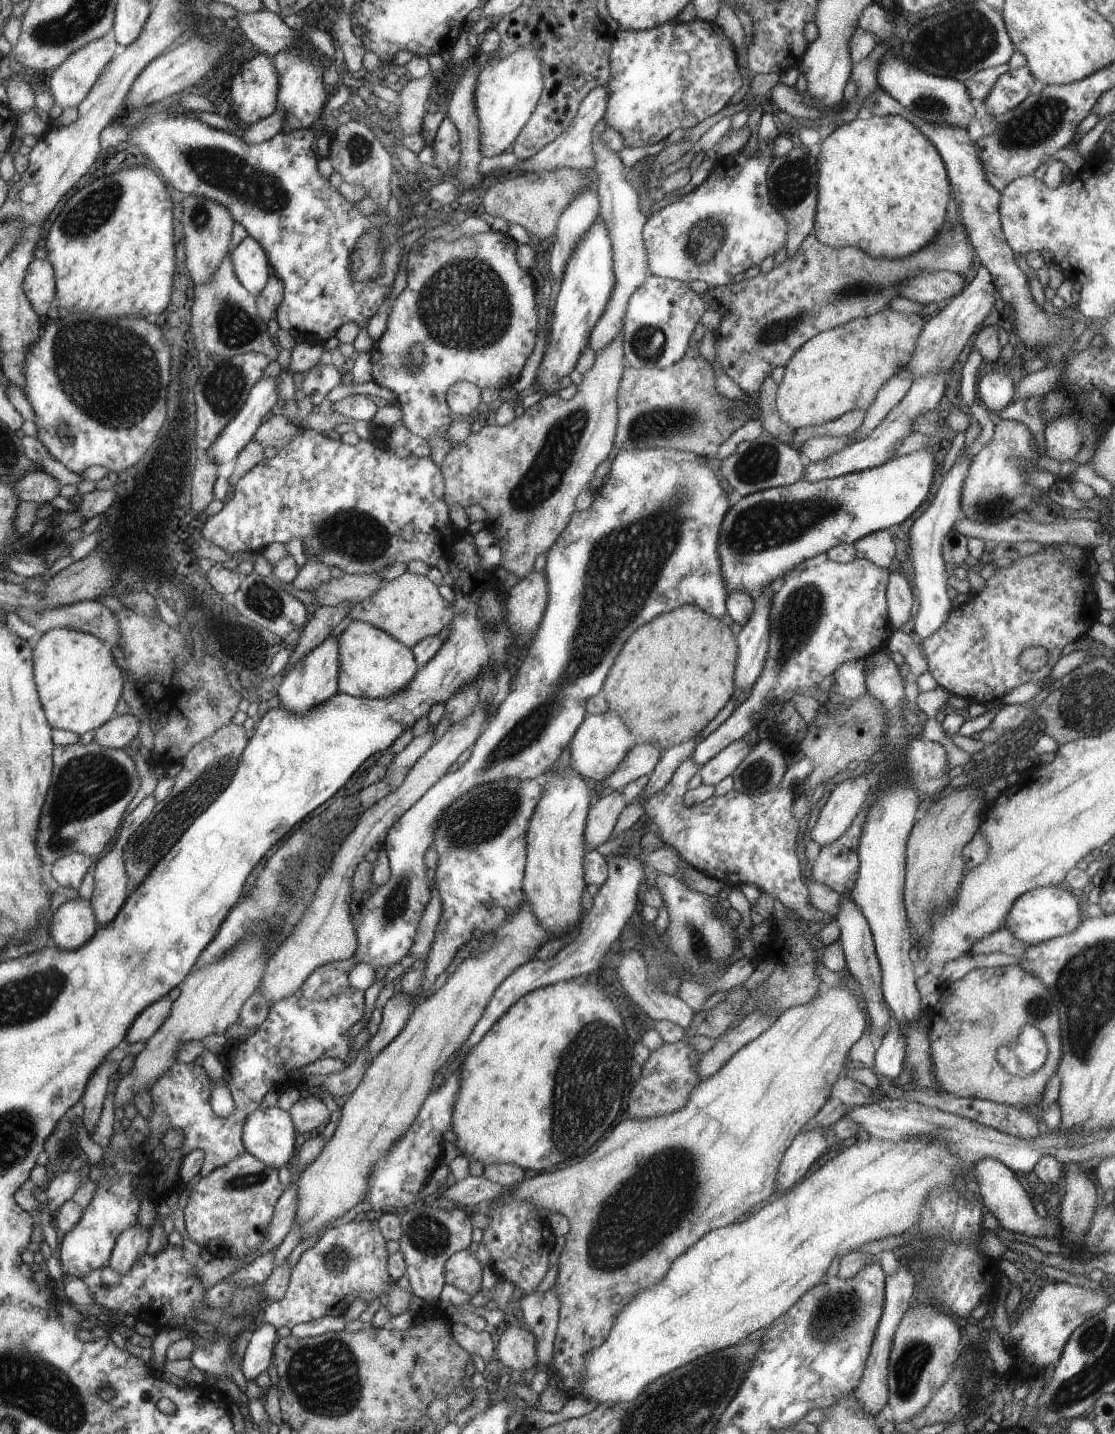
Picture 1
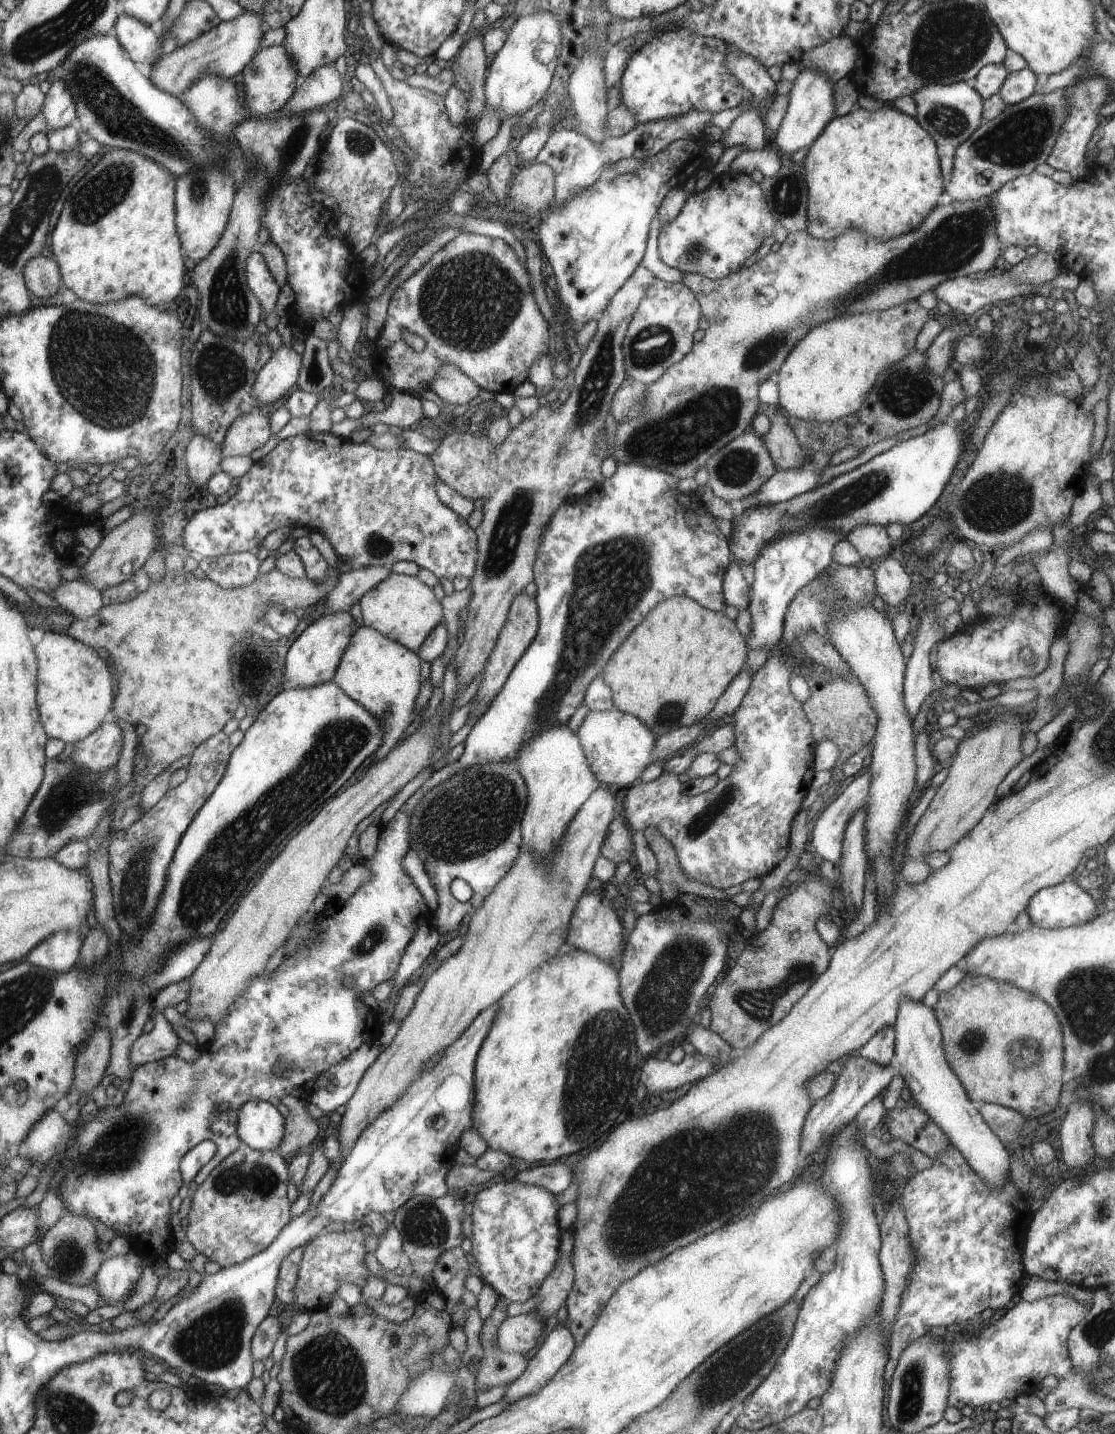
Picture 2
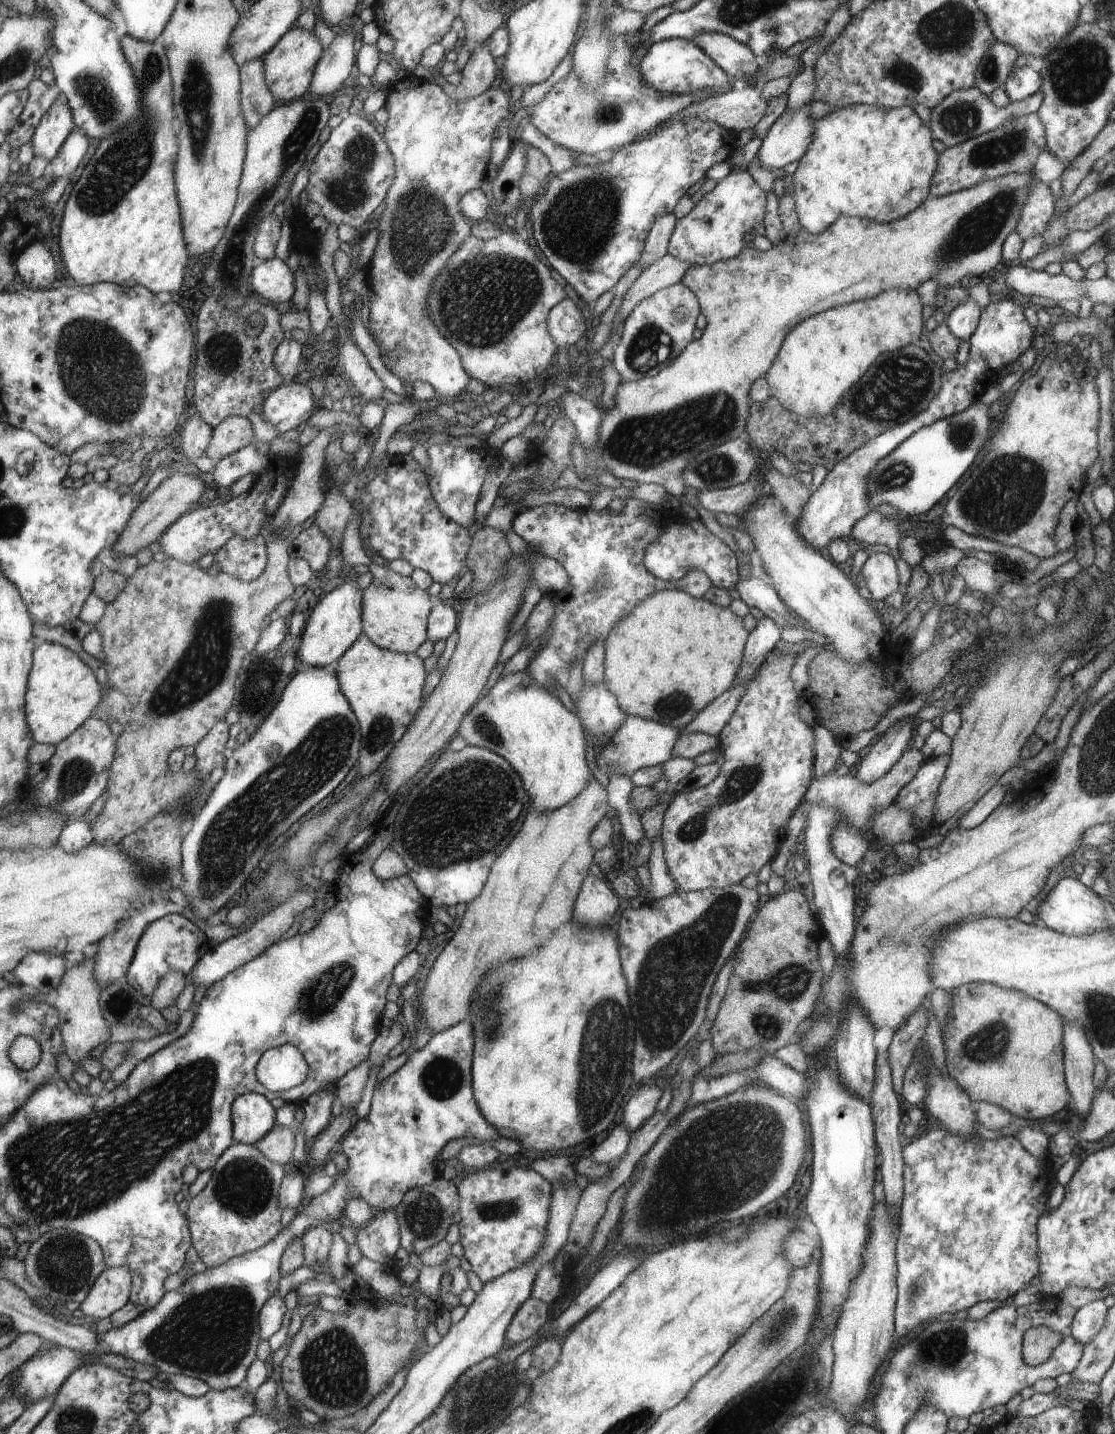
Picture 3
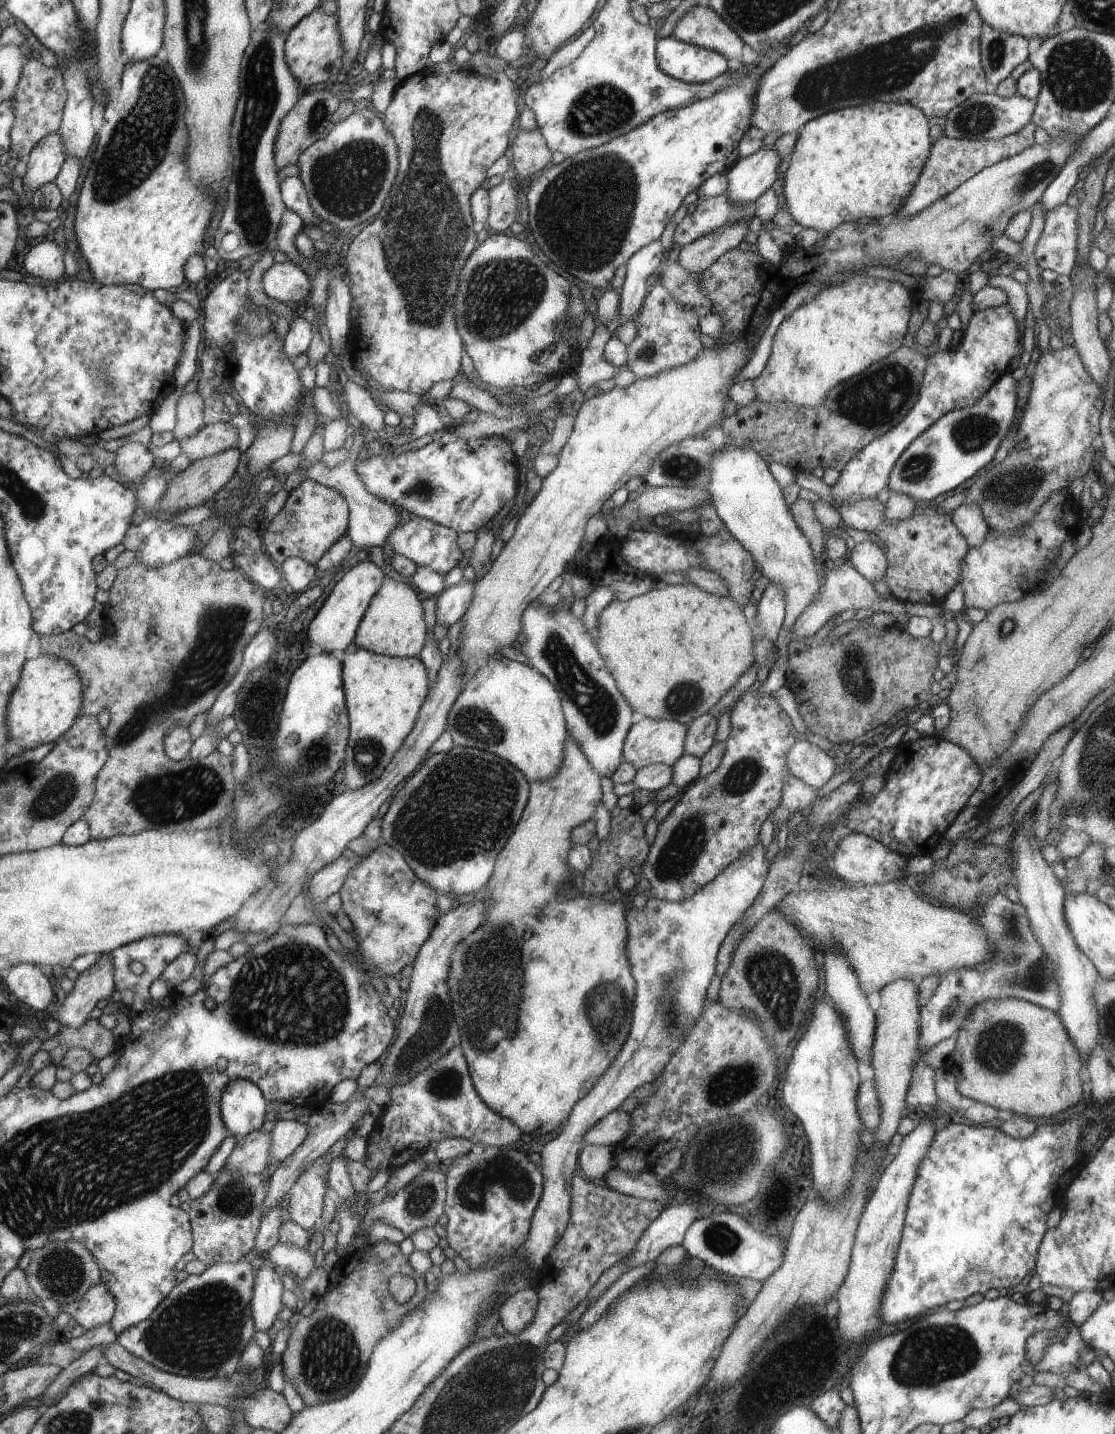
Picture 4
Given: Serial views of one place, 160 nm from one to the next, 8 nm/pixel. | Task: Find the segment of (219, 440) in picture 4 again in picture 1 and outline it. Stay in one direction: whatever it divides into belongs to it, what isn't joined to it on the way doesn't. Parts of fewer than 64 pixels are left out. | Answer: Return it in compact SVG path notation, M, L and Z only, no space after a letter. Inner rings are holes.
M270 414L268 420L258 426L258 431L252 436L252 440L262 444L264 449L274 446L280 451L280 448L284 448L298 432L300 429L283 415Z

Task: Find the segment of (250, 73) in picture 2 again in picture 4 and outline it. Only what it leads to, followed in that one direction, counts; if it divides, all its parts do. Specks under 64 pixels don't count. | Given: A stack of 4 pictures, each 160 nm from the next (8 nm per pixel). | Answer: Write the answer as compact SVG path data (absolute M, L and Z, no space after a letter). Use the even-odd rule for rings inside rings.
M315 9L313 13L294 26L290 33L286 35L284 46L286 63L292 76L296 76L300 86L315 88L341 77L342 56L344 46L342 46L342 32L338 26L338 16L328 15L322 9Z

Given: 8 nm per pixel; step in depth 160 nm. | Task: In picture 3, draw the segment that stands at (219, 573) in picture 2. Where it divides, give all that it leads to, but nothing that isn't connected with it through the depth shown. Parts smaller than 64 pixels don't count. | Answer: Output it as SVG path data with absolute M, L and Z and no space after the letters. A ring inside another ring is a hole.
M260 534L247 541L234 537L220 551L213 554L218 568L234 578L253 581L258 578L267 565L267 546Z

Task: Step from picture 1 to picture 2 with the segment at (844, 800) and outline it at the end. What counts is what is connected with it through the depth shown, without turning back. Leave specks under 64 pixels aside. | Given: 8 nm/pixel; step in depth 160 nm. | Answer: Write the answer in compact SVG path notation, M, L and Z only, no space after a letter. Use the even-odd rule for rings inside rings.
M870 773L854 778L844 792L824 809L814 824L812 846L822 858L830 860L834 865L839 863L842 856L846 820L850 819L857 809L865 806L870 781Z

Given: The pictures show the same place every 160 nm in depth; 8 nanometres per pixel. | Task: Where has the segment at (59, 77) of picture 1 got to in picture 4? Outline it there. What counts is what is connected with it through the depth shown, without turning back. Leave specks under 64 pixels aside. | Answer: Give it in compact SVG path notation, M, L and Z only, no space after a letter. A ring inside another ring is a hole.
M60 130L42 138L26 158L26 174L22 176L24 188L36 191L40 186L54 182L65 161L65 146L60 138Z

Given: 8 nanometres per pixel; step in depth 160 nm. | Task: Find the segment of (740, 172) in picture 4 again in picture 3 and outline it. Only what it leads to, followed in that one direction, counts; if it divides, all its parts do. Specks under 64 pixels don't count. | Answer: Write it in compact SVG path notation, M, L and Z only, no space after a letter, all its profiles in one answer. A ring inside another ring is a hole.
M810 103L785 111L772 123L757 152L761 167L776 170L800 160L813 139L816 119L810 116Z

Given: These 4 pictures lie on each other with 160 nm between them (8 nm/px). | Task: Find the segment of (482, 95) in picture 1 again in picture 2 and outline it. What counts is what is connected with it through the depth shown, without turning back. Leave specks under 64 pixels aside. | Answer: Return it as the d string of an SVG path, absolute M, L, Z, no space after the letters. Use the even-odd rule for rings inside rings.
M539 12L533 15L526 15L518 19L507 34L504 46L496 53L495 58L490 62L485 76L484 96L485 105L496 108L500 112L500 120L504 122L511 116L521 116L528 112L534 104L538 104L549 92L549 86L553 82L556 72L558 57L561 56L562 31L557 18L551 12Z

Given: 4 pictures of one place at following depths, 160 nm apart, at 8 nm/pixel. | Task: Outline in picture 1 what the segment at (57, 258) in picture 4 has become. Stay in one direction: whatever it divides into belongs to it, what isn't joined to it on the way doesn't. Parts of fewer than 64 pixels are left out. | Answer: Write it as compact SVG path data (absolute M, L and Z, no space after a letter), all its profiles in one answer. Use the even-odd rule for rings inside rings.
M35 259L24 278L24 293L38 317L48 316L57 292L57 272L46 260Z

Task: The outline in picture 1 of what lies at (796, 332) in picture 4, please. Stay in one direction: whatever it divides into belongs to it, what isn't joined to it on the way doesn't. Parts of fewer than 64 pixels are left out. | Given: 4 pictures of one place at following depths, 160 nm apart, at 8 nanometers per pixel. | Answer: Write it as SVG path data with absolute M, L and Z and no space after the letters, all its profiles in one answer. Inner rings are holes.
M887 307L877 314L820 332L804 342L785 365L784 378L778 386L776 403L780 419L798 429L822 425L852 410L867 412L878 390L908 366L926 319Z

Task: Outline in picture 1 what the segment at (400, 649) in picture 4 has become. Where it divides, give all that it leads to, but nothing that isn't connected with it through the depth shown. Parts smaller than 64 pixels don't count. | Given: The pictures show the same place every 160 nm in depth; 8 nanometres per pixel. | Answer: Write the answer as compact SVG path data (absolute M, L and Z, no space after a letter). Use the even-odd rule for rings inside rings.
M408 571L376 590L370 598L352 606L348 612L348 617L353 621L362 621L378 627L410 648L418 645L424 638L437 636L438 632L446 624L454 622L458 615L453 602L446 606L436 583L430 582L426 576L414 575Z

